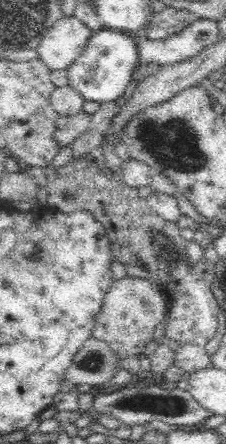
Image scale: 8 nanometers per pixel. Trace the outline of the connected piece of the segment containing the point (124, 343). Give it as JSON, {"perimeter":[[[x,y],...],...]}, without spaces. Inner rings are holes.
{"perimeter":[[[128,275],[115,280],[112,288],[106,292],[92,337],[108,344],[122,359],[128,356],[141,356],[144,345],[158,336],[166,312],[167,300],[160,286],[148,279]]]}

